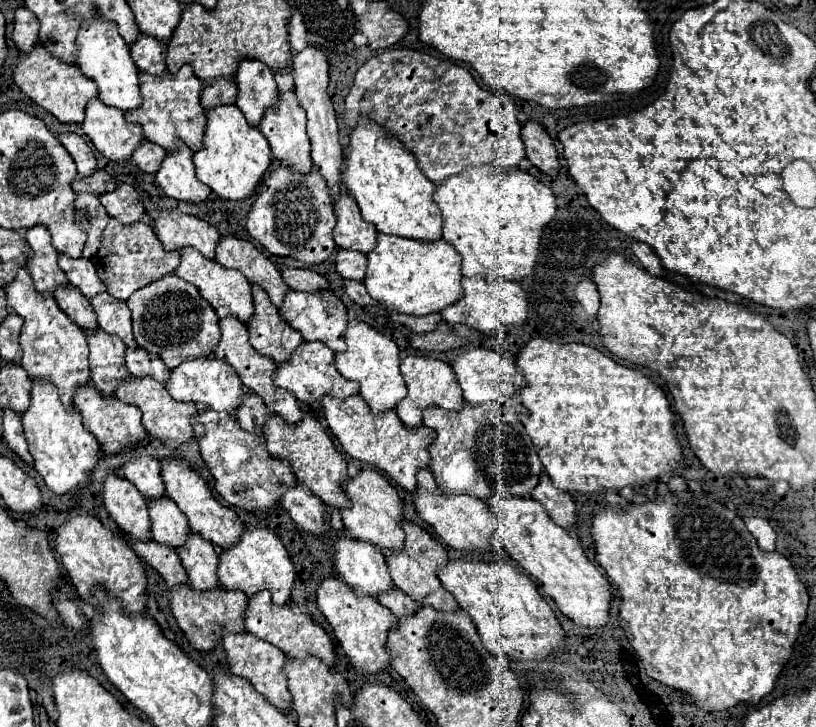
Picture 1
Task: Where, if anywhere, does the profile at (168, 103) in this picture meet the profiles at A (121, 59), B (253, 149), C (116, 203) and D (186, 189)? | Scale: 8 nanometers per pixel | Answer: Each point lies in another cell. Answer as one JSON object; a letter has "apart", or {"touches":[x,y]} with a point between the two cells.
{"A":{"touches":[140,93]},"B":{"touches":[204,132]},"C":"apart","D":{"touches":[177,147]}}

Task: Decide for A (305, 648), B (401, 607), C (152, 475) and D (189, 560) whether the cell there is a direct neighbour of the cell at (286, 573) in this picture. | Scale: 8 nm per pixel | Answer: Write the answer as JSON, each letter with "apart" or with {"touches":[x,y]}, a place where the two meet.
{"A":{"touches":[271,597]},"B":"apart","C":"apart","D":{"touches":[216,568]}}

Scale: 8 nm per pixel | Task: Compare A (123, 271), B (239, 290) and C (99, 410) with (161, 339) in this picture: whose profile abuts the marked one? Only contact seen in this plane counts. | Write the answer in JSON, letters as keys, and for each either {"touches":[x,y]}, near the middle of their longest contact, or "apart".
{"A":{"touches":[149,283]},"B":{"touches":[199,293]},"C":"apart"}

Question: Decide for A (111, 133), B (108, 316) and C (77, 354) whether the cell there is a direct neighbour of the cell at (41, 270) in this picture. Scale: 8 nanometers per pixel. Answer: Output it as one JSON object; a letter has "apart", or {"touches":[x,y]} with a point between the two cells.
{"A":"apart","B":"apart","C":{"touches":[34,284]}}

